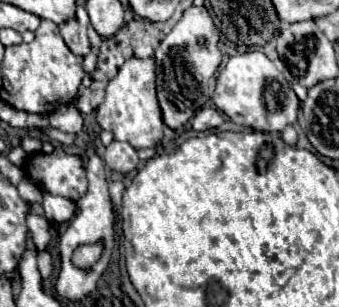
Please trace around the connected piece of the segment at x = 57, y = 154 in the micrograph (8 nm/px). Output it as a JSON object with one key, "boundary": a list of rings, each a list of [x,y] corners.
{"boundary":[[[55,150],[53,154],[35,154],[25,160],[25,174],[31,180],[51,194],[65,196],[73,202],[81,198],[87,190],[85,168],[81,166],[81,158],[65,154],[63,150]]]}

